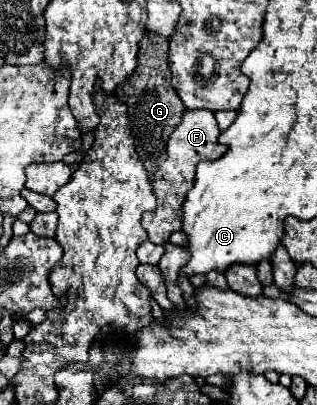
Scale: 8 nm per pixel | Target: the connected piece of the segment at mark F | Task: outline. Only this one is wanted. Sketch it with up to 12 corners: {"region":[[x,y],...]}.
{"region":[[186,110],[154,174],[158,206],[142,226],[154,244],[182,230],[196,164],[228,150],[212,112]]}

